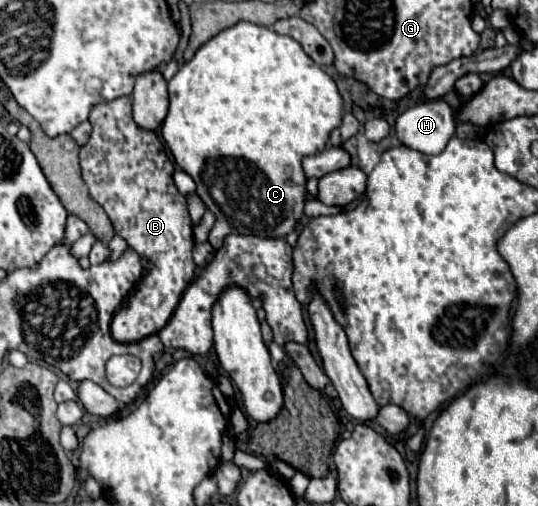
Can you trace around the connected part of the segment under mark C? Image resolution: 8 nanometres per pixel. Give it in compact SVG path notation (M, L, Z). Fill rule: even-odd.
M238 23L234 27L228 27L214 35L210 41L206 41L196 55L186 61L178 73L168 81L170 91L170 111L166 119L162 121L162 137L172 151L176 163L180 169L184 169L194 181L196 181L196 193L204 201L204 205L216 215L216 223L208 235L208 241L214 249L218 249L228 233L242 233L242 235L258 235L258 237L286 237L296 221L302 217L302 207L306 199L306 177L302 171L302 157L316 155L326 147L326 141L330 137L330 131L340 125L342 121L342 97L336 89L336 83L330 75L326 75L296 43L292 37L278 35L268 27L256 27L254 23Z

